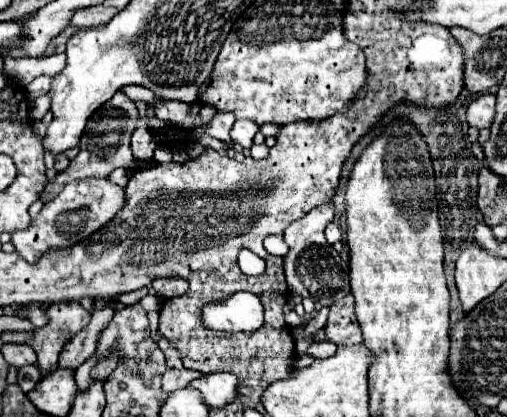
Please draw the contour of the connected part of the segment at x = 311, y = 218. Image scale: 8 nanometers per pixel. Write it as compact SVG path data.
M328 202L308 212L302 220L292 222L284 232L284 240L290 246L288 254L284 256L284 274L288 288L292 294L310 298L320 306L330 306L350 292L350 282L346 272L348 268L340 266L340 254L324 238L324 228L332 220L334 220L334 204Z

